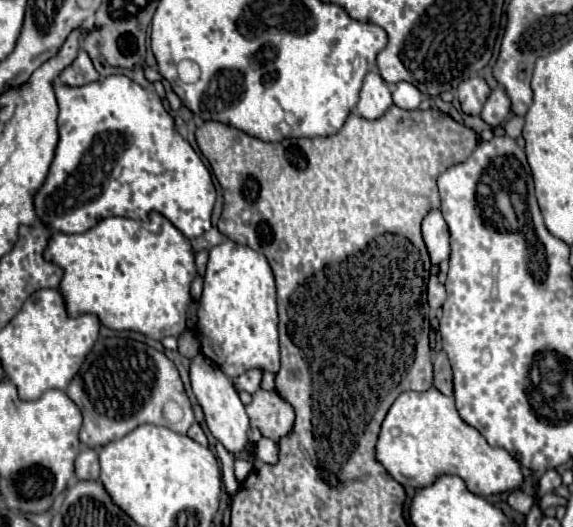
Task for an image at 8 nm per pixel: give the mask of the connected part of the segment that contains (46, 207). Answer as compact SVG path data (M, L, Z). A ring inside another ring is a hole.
M116 74L80 88L54 84L60 106L60 142L44 186L34 196L34 208L42 222L64 234L80 234L110 216L146 220L148 212L166 216L186 238L198 238L210 230L210 216L216 202L212 174L194 152L190 142L180 136L174 118L164 108L154 90L146 90L130 78Z

